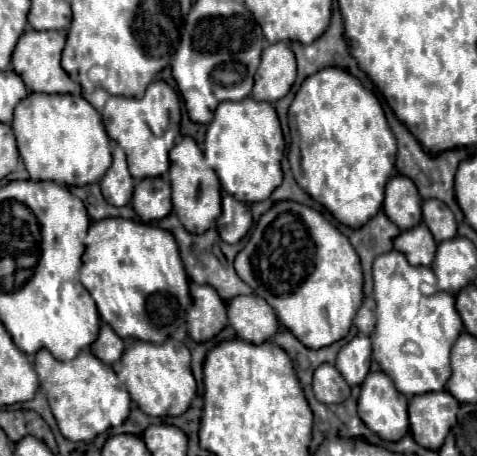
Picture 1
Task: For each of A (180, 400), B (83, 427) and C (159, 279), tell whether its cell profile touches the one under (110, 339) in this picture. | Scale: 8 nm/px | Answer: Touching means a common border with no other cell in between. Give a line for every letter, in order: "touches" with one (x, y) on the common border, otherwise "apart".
A: touches (120, 356)
B: touches (99, 357)
C: touches (116, 332)

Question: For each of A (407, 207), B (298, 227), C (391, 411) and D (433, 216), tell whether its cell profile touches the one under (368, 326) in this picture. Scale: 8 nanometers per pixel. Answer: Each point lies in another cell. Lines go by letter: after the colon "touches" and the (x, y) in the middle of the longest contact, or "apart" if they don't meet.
A: apart
B: touches (356, 310)
C: apart
D: apart

